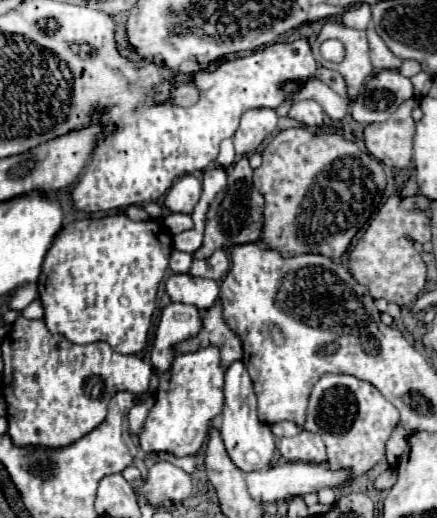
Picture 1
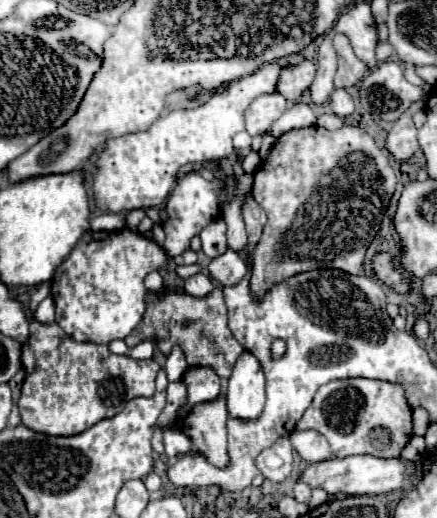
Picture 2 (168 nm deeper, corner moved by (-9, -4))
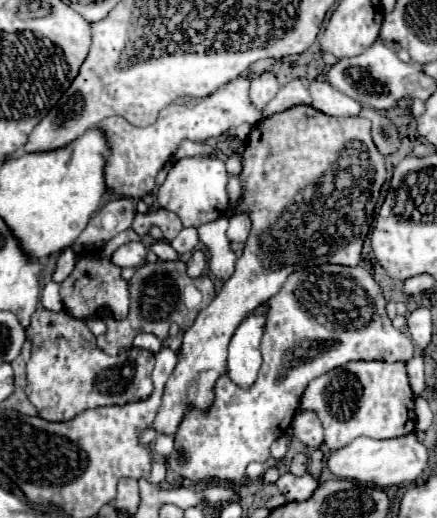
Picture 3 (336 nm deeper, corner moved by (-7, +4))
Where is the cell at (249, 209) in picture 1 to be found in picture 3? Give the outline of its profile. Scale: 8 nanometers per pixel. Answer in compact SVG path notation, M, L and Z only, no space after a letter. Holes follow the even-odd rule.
M237 213L229 219L229 229L227 229L227 237L231 239L231 243L245 243L247 237L251 233L251 217L249 213Z

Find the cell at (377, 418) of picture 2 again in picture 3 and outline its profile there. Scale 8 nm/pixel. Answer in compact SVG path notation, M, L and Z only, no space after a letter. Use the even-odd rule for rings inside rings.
M351 361L313 379L303 397L301 411L313 411L325 427L325 447L341 449L357 437L395 439L415 431L415 401L407 383L405 363Z

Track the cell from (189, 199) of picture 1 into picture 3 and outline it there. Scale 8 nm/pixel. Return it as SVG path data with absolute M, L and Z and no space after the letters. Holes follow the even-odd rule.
M187 157L187 159L179 159L165 183L159 187L157 191L157 203L163 209L173 211L183 227L201 227L209 221L215 221L217 217L225 215L229 209L229 201L227 201L227 171L225 171L225 163L219 157Z

